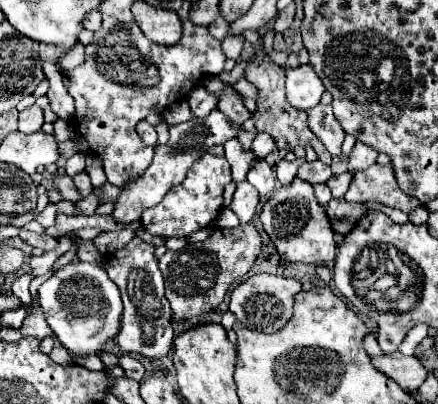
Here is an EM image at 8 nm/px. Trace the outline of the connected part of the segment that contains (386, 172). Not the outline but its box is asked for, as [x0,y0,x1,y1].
[346,163,420,213]

